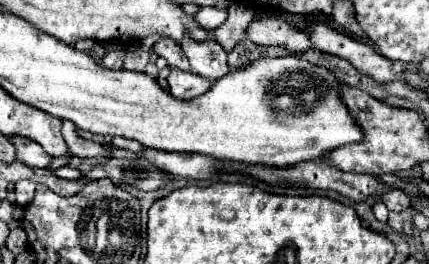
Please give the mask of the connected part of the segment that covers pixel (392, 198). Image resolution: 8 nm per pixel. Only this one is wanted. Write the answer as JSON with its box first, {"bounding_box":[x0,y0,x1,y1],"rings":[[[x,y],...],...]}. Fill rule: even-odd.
{"bounding_box":[382,190,410,212],"rings":[[[392,190],[392,192],[386,192],[382,194],[382,202],[386,204],[386,208],[390,212],[402,212],[406,208],[410,208],[410,198],[402,192],[402,190]]]}

